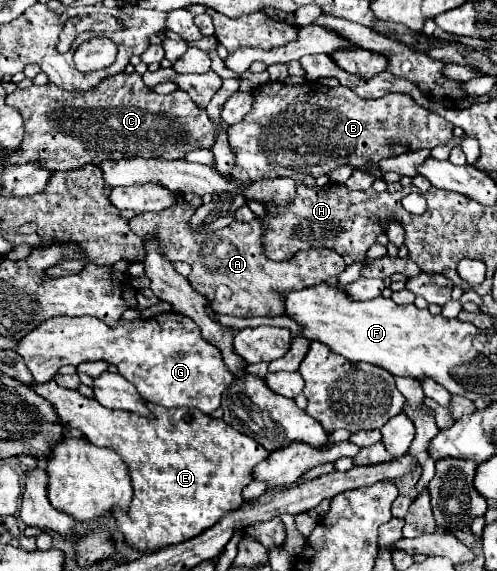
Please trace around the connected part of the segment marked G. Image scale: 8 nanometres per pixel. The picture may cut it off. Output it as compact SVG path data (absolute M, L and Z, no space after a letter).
M168 312L148 320L134 320L134 322L120 320L114 328L106 326L102 320L96 320L92 316L78 316L78 318L56 316L44 320L38 328L28 332L16 346L16 352L24 358L36 382L50 380L64 364L78 366L80 362L106 360L108 364L116 364L118 372L126 380L130 380L138 388L140 396L144 396L148 402L160 404L164 408L182 408L182 406L198 408L204 414L212 414L220 406L224 388L234 380L234 374L224 366L220 350L202 338L200 330L188 316L182 316L178 312Z

